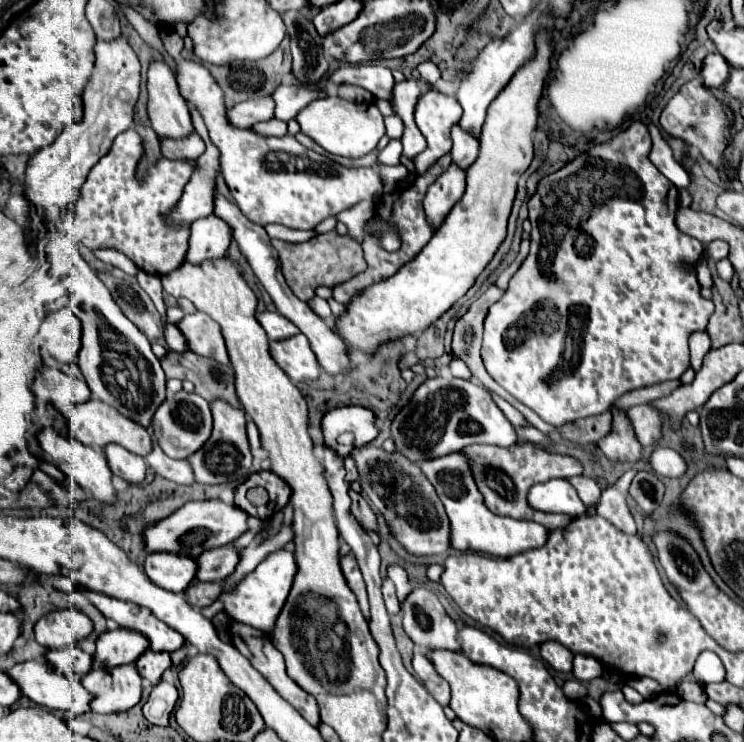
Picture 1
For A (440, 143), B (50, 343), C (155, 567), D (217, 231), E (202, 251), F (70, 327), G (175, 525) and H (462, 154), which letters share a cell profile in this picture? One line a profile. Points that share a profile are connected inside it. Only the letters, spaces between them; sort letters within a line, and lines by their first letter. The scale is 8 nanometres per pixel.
A
B F
C
D E
G
H

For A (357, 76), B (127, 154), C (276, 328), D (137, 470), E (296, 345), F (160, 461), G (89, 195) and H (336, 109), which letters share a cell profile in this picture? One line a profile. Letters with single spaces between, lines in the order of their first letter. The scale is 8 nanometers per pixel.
A
B G
C
D
E
F
H

